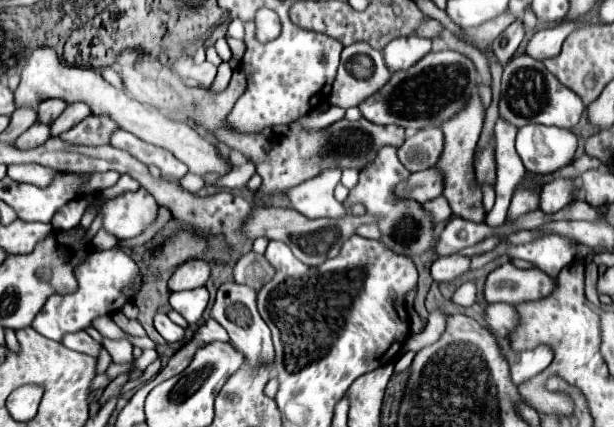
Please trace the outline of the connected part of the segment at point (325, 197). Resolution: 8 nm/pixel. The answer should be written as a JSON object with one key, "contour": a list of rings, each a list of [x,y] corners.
{"contour":[[[329,169],[299,187],[293,187],[287,197],[295,211],[303,213],[305,217],[341,217],[351,215],[345,205],[341,205],[334,197],[334,189],[341,181],[341,169]]]}

